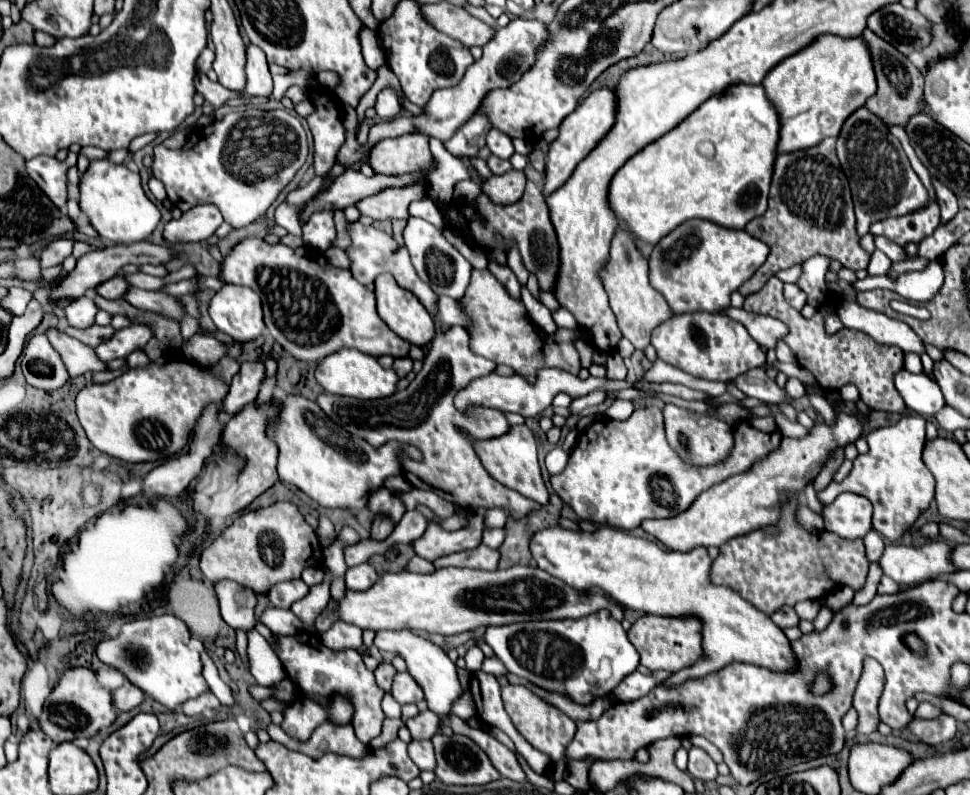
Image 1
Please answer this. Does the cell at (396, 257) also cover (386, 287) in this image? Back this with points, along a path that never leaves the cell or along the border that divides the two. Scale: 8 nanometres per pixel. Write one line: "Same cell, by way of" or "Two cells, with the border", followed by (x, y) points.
Two cells, with the border (375, 285), (378, 276), (391, 274), (391, 277), (394, 277), (398, 286), (416, 295), (416, 298), (420, 300), (432, 317)

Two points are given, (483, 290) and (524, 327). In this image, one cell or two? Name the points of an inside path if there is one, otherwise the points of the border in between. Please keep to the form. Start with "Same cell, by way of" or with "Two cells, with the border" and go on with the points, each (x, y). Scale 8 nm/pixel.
Same cell, by way of (499, 323)

